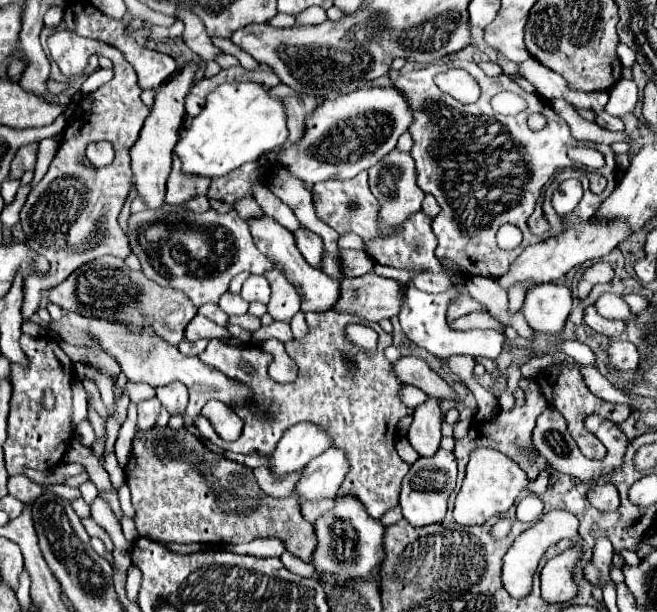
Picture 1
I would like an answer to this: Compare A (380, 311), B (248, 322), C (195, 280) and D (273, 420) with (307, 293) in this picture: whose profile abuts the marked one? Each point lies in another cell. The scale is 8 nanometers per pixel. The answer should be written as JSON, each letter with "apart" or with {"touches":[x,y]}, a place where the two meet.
{"A":{"touches":[337,295]},"B":"apart","C":{"touches":[274,265]},"D":{"touches":[318,310]}}

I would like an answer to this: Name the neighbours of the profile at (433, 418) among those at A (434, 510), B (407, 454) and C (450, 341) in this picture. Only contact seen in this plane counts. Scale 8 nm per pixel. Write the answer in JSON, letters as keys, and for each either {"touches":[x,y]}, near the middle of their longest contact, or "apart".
{"A":{"touches":[430,456]},"B":{"touches":[412,446]},"C":"apart"}

